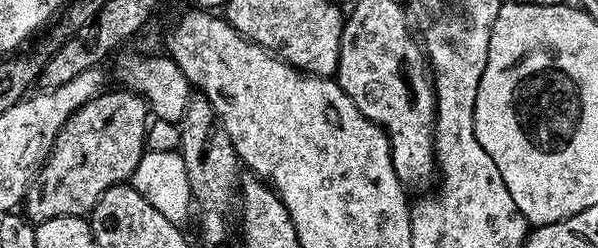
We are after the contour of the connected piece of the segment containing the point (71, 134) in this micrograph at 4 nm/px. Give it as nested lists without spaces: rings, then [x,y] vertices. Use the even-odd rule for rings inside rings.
[[[116,88],[108,94],[102,92],[83,104],[59,132],[49,158],[41,165],[41,170],[27,188],[23,199],[23,214],[30,222],[36,224],[46,222],[55,216],[75,216],[80,218],[88,215],[93,205],[107,192],[107,188],[128,183],[133,177],[139,160],[145,155],[145,133],[151,111],[140,95],[124,88]]]

